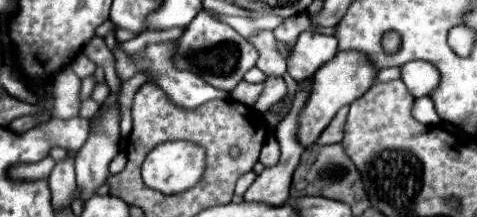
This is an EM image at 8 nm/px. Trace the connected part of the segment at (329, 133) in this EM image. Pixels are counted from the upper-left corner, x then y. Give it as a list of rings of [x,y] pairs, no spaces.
[[[344,107],[344,113],[342,113],[342,115],[336,115],[336,119],[326,127],[326,135],[320,137],[320,143],[322,143],[322,145],[340,143],[340,141],[342,141],[342,129],[344,129],[346,115],[348,115],[348,107]]]

